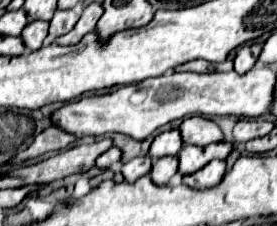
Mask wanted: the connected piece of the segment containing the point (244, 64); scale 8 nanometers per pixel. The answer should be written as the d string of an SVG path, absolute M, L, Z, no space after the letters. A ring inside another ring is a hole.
M245 45L243 49L239 49L235 57L235 71L239 75L245 75L257 63L259 55L261 55L261 45Z

